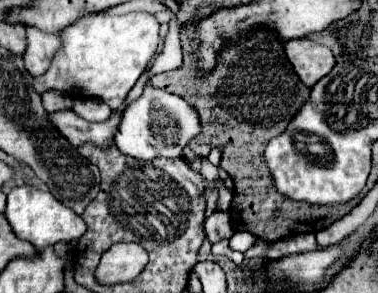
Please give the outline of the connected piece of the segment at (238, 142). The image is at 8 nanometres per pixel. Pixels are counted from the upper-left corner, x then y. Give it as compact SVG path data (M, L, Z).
M191 18L183 24L183 32L181 32L183 64L177 70L155 74L151 78L151 86L181 96L187 104L191 104L197 110L197 114L201 118L201 132L199 132L199 136L195 136L189 142L189 148L197 156L207 156L213 146L219 146L223 150L221 168L235 182L233 202L231 202L231 224L233 224L233 228L251 232L259 240L281 240L285 236L295 236L301 232L319 232L319 230L331 226L335 220L343 218L361 200L361 196L357 196L353 202L347 202L341 206L311 206L307 202L287 200L273 186L267 186L267 184L271 184L271 178L263 166L263 146L273 136L279 136L287 128L289 120L297 114L301 104L307 102L307 98L309 98L309 88L305 88L305 84L299 80L293 66L289 64L289 60L285 56L285 44L281 42L281 38L277 38L277 34L269 28L249 30L245 38L241 38L237 42L231 40L231 44L225 44L223 50L219 50L219 54L217 54L217 66L213 70L209 70L207 74L201 74L201 70L193 64L199 56L197 54L199 52L197 50L197 46L199 46L197 26L201 20L203 18Z

